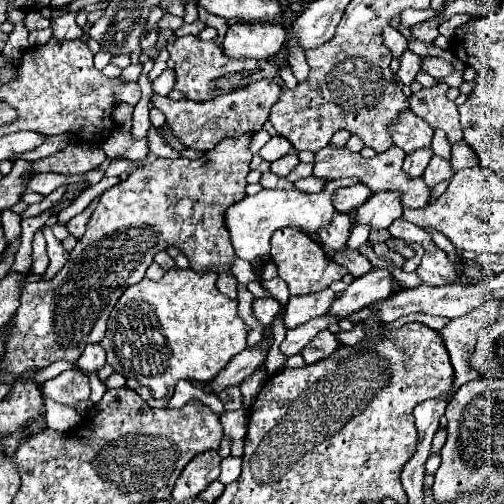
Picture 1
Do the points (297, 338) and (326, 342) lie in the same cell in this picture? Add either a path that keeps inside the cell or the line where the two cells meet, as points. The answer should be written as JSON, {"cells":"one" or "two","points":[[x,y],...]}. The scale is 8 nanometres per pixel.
{"cells":"two","points":[[300,354],[302,352],[302,349],[304,349],[304,347],[306,347],[306,345],[320,331],[323,331],[324,329],[329,329]]}

